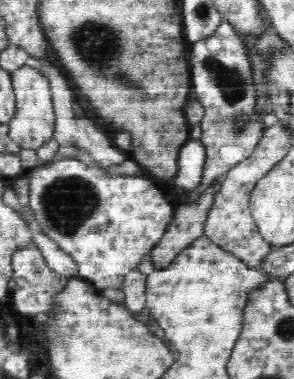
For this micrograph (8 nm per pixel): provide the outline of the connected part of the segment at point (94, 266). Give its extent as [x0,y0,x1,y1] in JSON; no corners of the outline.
[28,157,173,291]

